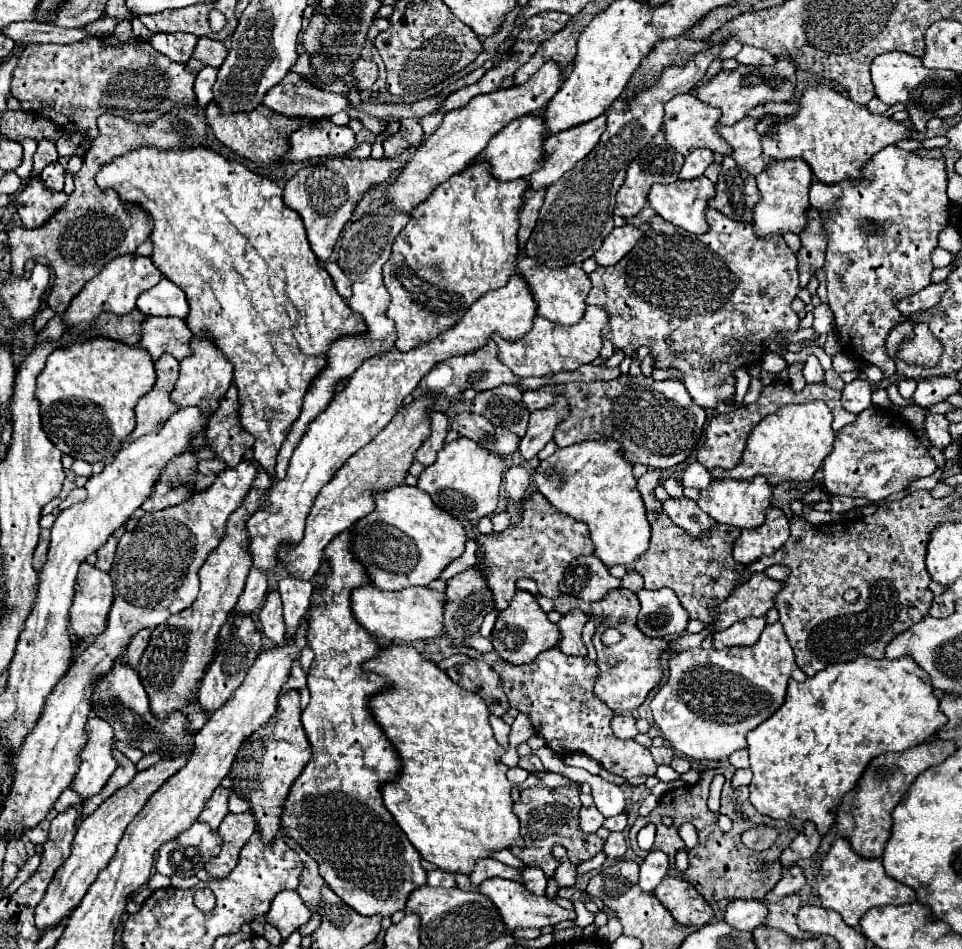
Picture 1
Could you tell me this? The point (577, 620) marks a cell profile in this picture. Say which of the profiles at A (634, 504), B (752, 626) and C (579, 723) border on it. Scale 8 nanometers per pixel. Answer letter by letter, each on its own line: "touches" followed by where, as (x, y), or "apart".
A: apart
B: apart
C: touches (568, 654)

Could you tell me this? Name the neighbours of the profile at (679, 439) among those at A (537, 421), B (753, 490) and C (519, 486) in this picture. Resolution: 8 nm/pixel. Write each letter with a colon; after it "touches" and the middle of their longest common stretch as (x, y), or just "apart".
A: touches (553, 405)
B: apart
C: apart

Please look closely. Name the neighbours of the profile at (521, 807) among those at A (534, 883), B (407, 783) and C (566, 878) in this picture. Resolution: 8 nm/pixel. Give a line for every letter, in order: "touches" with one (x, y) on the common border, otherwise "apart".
A: touches (539, 868)
B: touches (519, 829)
C: touches (560, 859)

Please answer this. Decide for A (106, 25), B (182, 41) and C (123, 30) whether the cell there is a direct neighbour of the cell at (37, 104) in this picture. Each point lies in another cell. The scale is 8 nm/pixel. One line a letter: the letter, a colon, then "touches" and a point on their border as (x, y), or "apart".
A: touches (100, 36)
B: touches (164, 54)
C: touches (118, 38)

